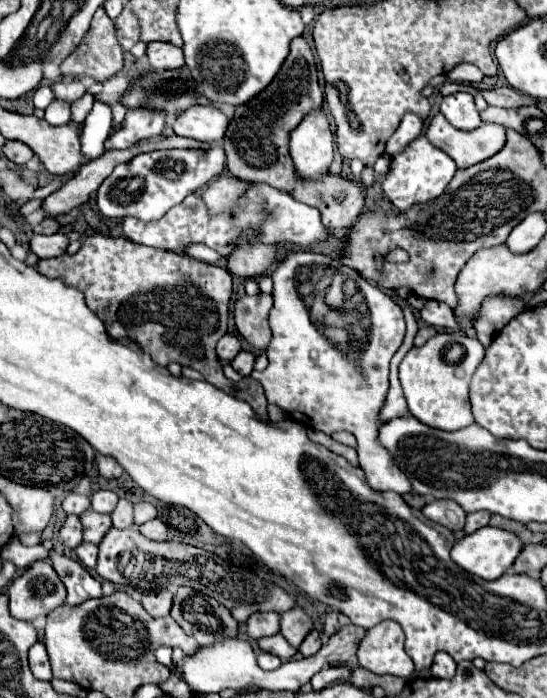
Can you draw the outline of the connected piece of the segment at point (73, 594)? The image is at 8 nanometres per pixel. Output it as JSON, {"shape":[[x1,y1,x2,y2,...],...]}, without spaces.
{"shape":[[53,554,51,566,67,588,67,600,65,602,69,606,77,606,85,600,101,596,101,582,95,580,79,562,75,562,67,556,61,556,61,554]]}

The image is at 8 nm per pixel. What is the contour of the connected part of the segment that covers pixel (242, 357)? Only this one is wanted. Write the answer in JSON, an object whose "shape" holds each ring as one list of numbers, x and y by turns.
{"shape":[[241,350,241,352,233,358,233,362,231,362,231,366,233,366,241,376,249,376,249,374,253,372,253,364,255,364,255,356,253,356,251,352,245,352,245,350]]}

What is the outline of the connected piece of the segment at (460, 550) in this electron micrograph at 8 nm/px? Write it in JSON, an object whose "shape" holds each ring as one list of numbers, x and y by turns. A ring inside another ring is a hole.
{"shape":[[485,526,485,528,477,530,475,534,469,534,463,540,459,540,451,550,451,558,463,570,467,570,471,574,477,574,485,580,497,580,499,576,503,576,513,566,513,562,519,556,521,548,523,548,523,542,519,540,519,536,515,532,495,528,495,526]]}

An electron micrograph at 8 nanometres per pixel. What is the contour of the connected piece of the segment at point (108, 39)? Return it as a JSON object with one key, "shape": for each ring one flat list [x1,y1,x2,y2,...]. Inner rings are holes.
{"shape":[[101,8,95,12,95,16,91,20,91,28,89,28,85,40,81,42,81,46,61,64,61,74,63,76,91,76,97,82,105,82,107,78,115,76,121,68,123,68,123,50,115,38,113,20]]}

